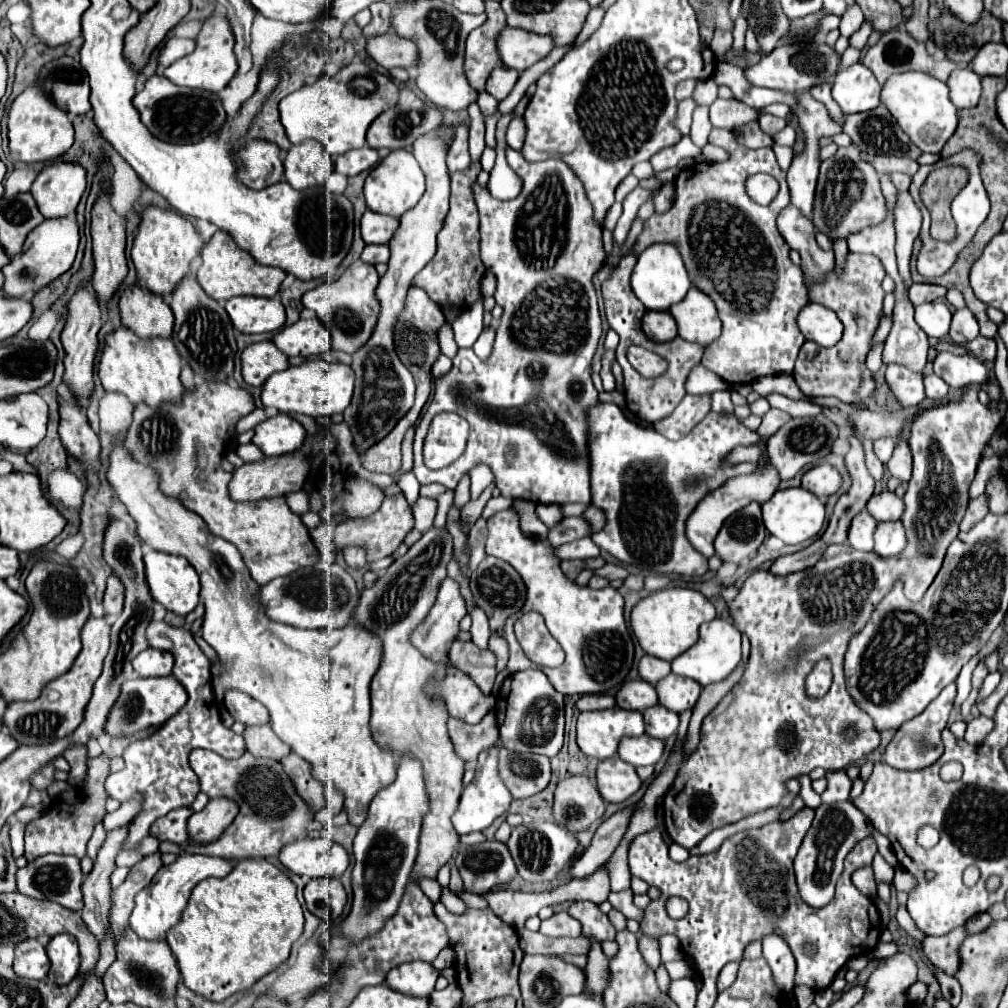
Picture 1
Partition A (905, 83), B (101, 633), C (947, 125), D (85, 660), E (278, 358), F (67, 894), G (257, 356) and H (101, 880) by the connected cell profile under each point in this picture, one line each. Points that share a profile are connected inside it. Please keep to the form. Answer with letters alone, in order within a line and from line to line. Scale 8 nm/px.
A C
B D
E G
F
H

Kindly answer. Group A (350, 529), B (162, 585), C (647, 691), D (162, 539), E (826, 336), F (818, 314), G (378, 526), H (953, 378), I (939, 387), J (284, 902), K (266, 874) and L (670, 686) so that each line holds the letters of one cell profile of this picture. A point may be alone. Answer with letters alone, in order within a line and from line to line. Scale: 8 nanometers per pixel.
A G
B
C
D
E F
H
I
J K
L

